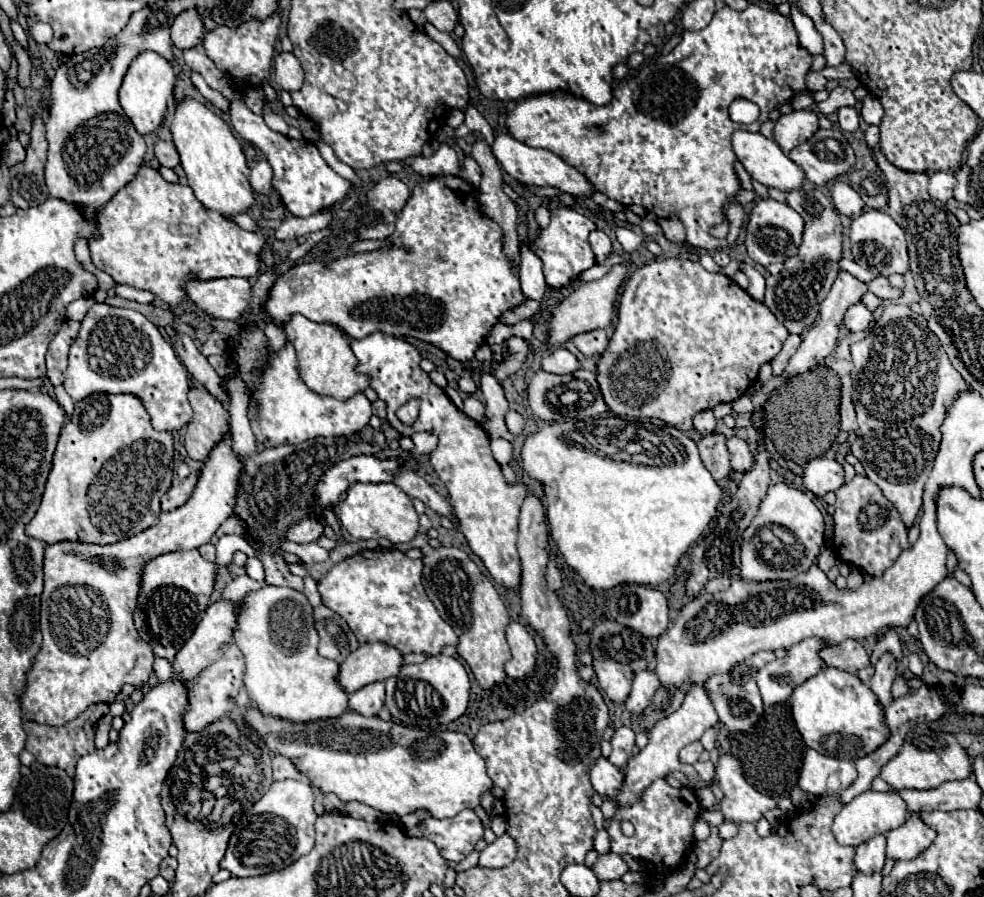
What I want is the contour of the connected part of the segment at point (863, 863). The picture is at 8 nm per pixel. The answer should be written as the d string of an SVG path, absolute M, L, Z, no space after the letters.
M876 834L868 842L856 848L854 864L864 874L880 872L884 866L884 860L886 860L886 836L884 834Z

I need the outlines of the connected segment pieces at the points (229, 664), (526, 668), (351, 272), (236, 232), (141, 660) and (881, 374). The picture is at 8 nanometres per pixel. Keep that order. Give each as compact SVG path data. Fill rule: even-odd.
M230 646L222 658L212 662L208 668L204 668L190 684L188 692L188 706L182 714L182 726L186 732L200 732L204 726L220 720L228 712L236 708L236 696L242 688L242 676L244 676L244 656L236 646Z
M510 622L506 640L512 650L512 660L506 664L506 674L513 679L532 676L536 666L536 642L520 622Z
M432 176L426 182L418 182L396 218L396 230L390 236L394 246L390 250L362 252L332 262L314 260L298 264L278 276L268 290L268 298L262 306L264 316L240 324L244 328L266 324L284 326L292 314L302 314L312 322L332 322L332 326L340 326L348 338L364 338L382 330L392 336L430 342L460 362L472 360L500 314L526 300L520 290L518 272L510 268L502 252L502 230L480 212L478 190L458 176ZM402 246L412 248L412 252L404 252Z
M142 166L136 178L126 184L116 196L98 212L96 216L96 236L88 240L92 262L98 270L110 274L116 284L128 284L134 288L144 288L156 294L158 300L176 306L186 298L186 282L192 278L226 278L226 276L240 276L252 278L260 270L258 254L264 246L268 236L258 232L242 230L228 218L220 218L216 210L204 210L196 196L192 194L190 186L170 184L166 182L158 170L150 166Z
M228 432L204 460L190 500L172 512L162 512L160 520L148 530L108 546L86 542L56 542L46 546L40 610L44 642L26 674L26 688L20 694L22 720L64 726L90 704L112 704L124 684L136 688L146 684L152 674L154 654L140 640L132 622L132 610L140 590L140 568L158 554L194 550L210 542L220 524L234 514L242 472L244 456L234 452L232 434Z
M886 306L880 320L874 324L872 332L852 344L852 380L854 380L854 406L858 414L858 434L850 446L850 452L860 460L866 470L866 476L880 486L882 494L898 508L906 528L912 526L918 510L922 506L922 494L926 478L932 470L940 430L938 426L944 420L944 412L954 400L954 396L968 388L964 378L952 368L940 340L926 328L926 318L914 314L908 306Z

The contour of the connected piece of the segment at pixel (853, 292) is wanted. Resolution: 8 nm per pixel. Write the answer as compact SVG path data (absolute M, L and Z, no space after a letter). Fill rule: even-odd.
M840 272L832 290L828 292L826 300L822 302L820 306L820 320L804 334L804 340L800 344L800 348L796 350L796 354L790 358L786 370L784 370L784 376L788 374L802 374L810 368L814 368L818 362L822 362L834 348L836 348L836 340L838 340L838 332L840 332L840 324L842 324L842 318L846 314L846 310L854 304L858 304L862 300L862 296L868 292L868 286L860 280L856 280L854 276L850 276L848 272Z

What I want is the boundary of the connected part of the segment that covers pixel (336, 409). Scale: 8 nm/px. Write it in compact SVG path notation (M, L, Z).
M286 344L286 348L274 356L272 364L266 362L264 376L258 382L256 398L258 408L250 404L248 418L256 440L266 444L268 448L282 444L300 444L318 436L350 436L368 426L372 418L372 404L364 394L356 394L346 402L314 394L298 374L298 362L292 344Z

